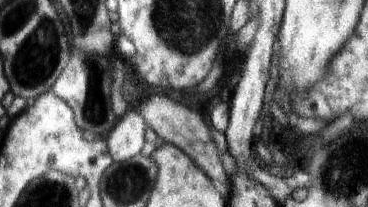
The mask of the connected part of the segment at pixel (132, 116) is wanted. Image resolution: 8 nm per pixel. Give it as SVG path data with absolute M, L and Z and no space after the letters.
M130 108L109 133L108 142L113 161L126 161L138 154L145 143L147 125L137 110Z

